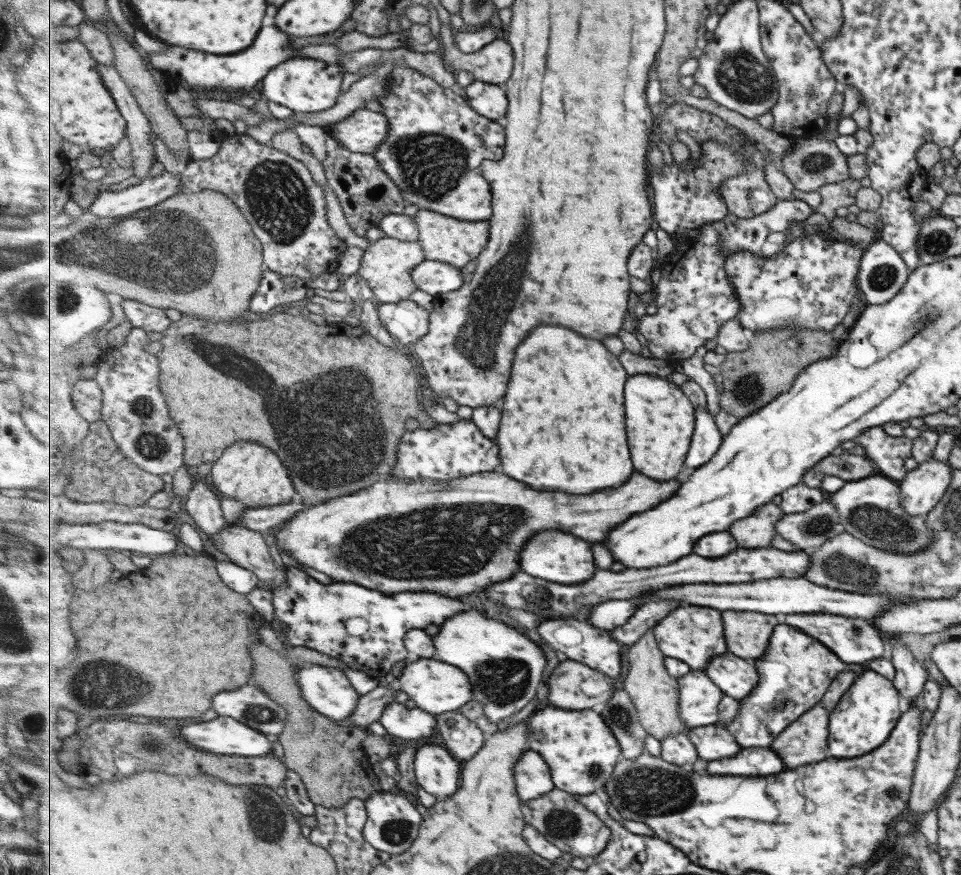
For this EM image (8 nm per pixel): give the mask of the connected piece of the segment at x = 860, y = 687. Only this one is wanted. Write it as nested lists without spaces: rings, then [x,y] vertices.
[[[865,669],[856,675],[830,715],[828,752],[832,757],[851,759],[867,755],[883,744],[897,723],[902,711],[902,699],[892,682],[879,673]]]

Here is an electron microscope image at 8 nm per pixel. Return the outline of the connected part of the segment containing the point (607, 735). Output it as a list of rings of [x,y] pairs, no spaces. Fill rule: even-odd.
[[[543,704],[529,717],[528,728],[528,748],[543,755],[550,764],[556,788],[565,792],[603,793],[604,786],[623,758],[622,746],[599,709],[571,711]],[[537,730],[542,730],[545,736],[537,736]]]

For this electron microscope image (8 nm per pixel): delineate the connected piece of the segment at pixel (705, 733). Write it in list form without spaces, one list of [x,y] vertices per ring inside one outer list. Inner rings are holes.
[[[723,725],[693,727],[688,735],[698,748],[700,758],[706,761],[734,757],[743,750],[737,739]]]

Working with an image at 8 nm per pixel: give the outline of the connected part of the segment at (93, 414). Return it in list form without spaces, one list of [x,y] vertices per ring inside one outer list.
[[[79,380],[73,387],[73,401],[80,416],[90,423],[102,418],[103,390],[95,380]]]

